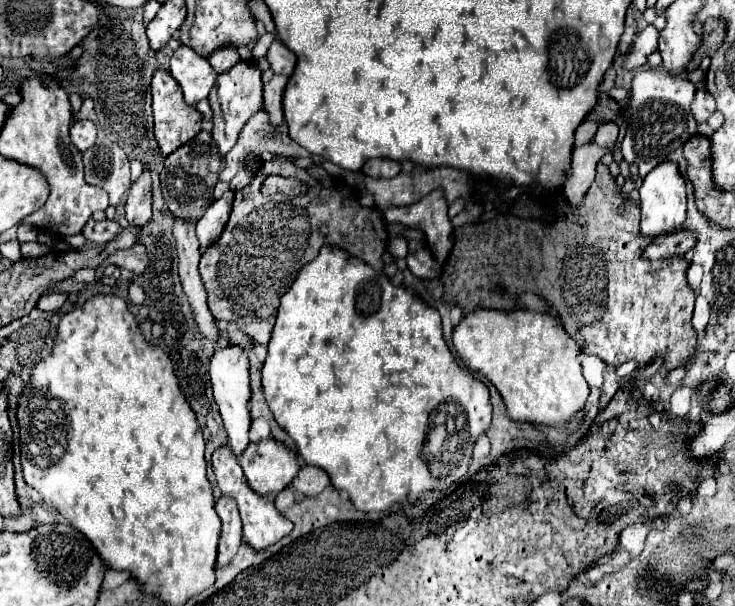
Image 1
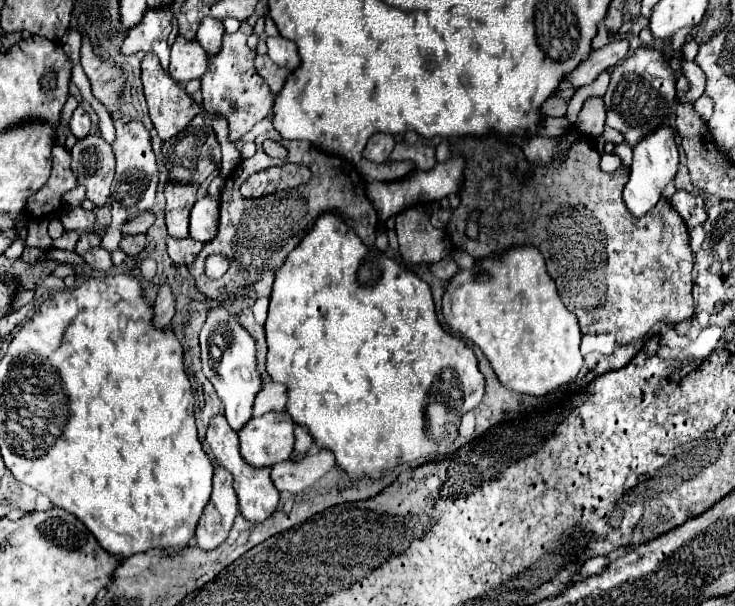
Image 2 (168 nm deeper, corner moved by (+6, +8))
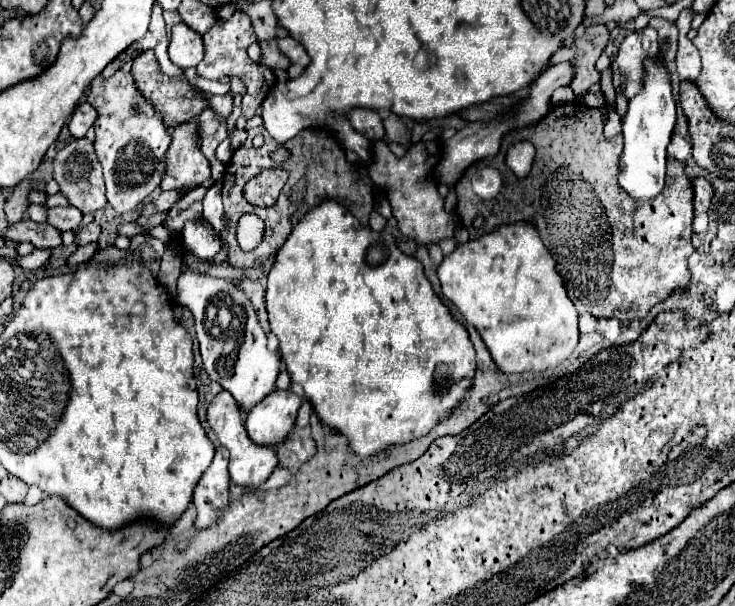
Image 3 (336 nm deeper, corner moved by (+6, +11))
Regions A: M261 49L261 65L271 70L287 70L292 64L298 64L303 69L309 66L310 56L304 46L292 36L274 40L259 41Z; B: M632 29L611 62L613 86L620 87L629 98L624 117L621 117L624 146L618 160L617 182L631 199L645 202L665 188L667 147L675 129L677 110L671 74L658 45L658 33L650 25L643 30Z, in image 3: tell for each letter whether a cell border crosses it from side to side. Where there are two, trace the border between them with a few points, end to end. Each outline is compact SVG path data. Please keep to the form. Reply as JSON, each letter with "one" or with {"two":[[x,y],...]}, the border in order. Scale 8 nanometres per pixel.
{"A":{"two":[[277,39],[277,46],[289,59],[290,63]]},"B":{"two":[[660,52],[648,56],[642,62],[640,90],[629,98]]}}

